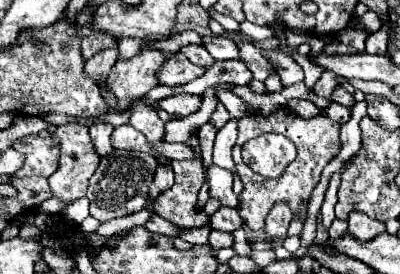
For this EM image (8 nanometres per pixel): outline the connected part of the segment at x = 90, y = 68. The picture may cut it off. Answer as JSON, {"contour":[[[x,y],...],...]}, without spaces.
{"contour":[[[116,47],[114,49],[104,49],[104,51],[100,51],[98,55],[94,55],[92,59],[86,61],[84,75],[90,77],[90,79],[94,79],[94,81],[106,79],[108,71],[114,67],[116,59],[118,59],[118,49]]]}

